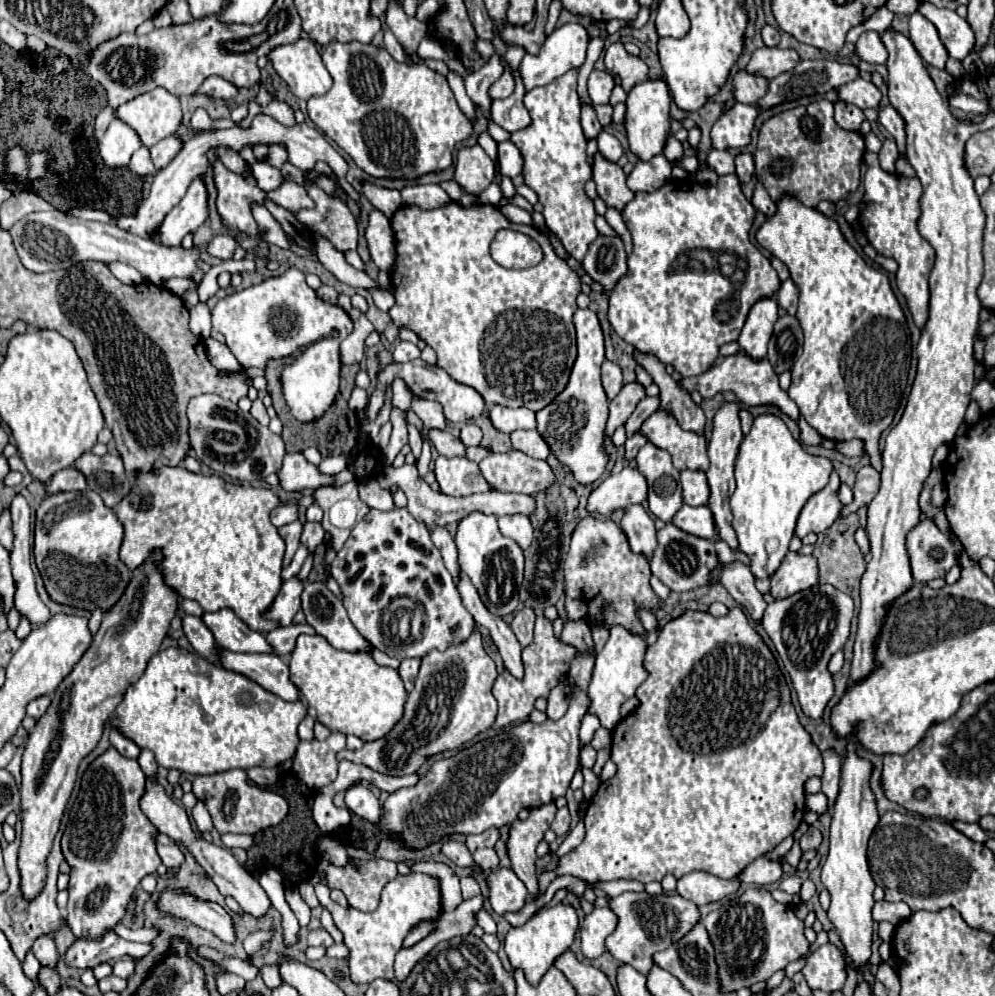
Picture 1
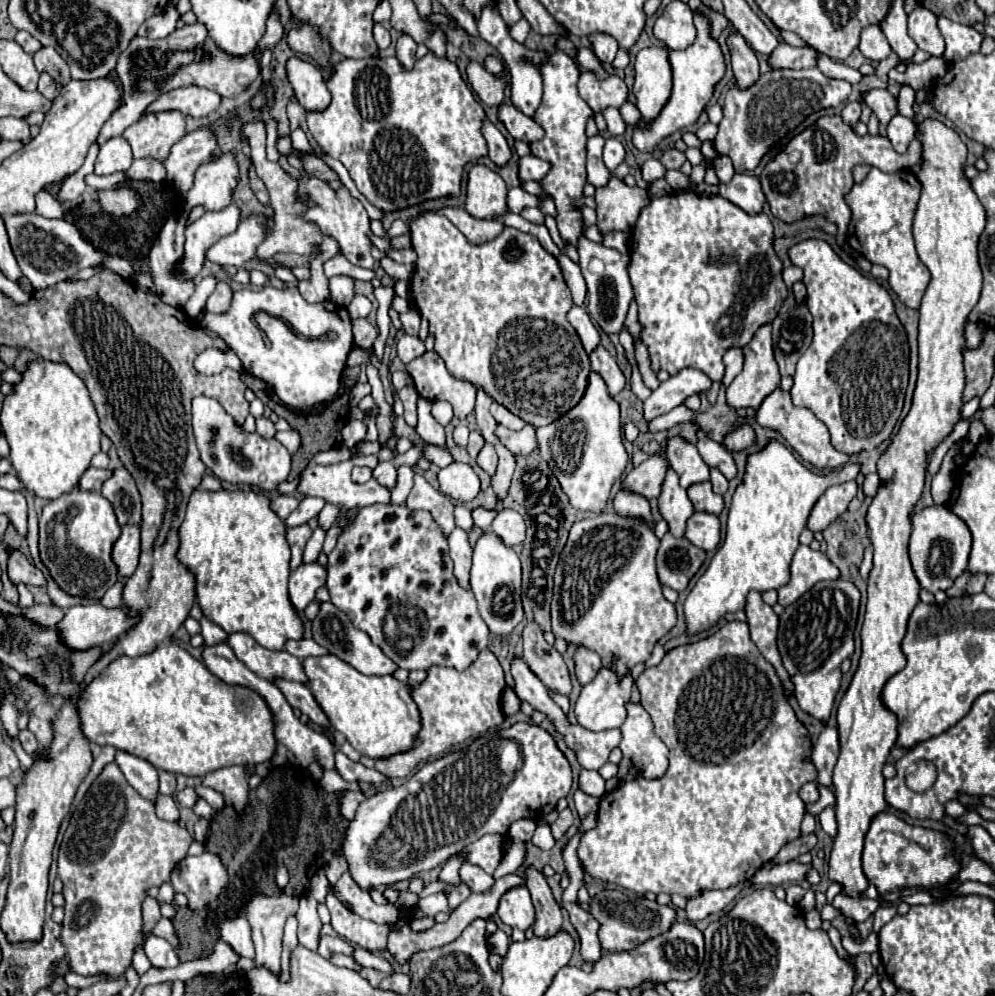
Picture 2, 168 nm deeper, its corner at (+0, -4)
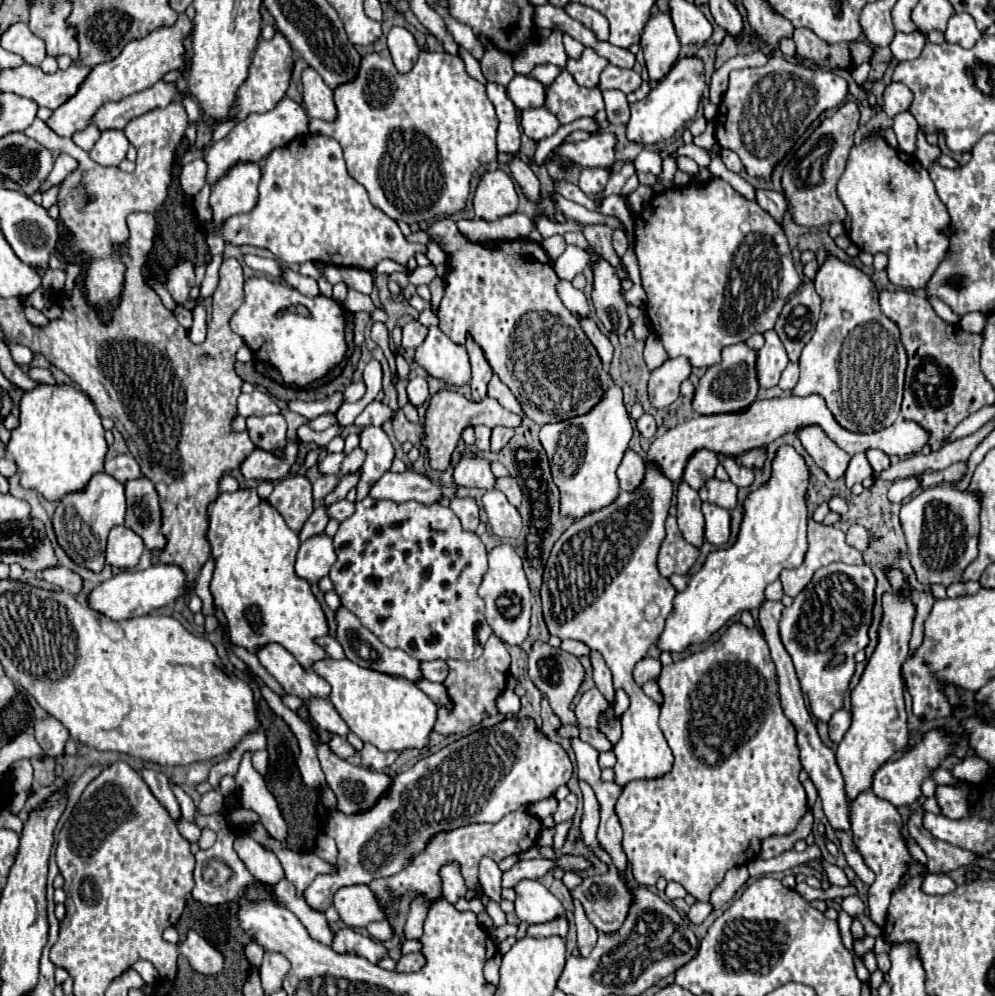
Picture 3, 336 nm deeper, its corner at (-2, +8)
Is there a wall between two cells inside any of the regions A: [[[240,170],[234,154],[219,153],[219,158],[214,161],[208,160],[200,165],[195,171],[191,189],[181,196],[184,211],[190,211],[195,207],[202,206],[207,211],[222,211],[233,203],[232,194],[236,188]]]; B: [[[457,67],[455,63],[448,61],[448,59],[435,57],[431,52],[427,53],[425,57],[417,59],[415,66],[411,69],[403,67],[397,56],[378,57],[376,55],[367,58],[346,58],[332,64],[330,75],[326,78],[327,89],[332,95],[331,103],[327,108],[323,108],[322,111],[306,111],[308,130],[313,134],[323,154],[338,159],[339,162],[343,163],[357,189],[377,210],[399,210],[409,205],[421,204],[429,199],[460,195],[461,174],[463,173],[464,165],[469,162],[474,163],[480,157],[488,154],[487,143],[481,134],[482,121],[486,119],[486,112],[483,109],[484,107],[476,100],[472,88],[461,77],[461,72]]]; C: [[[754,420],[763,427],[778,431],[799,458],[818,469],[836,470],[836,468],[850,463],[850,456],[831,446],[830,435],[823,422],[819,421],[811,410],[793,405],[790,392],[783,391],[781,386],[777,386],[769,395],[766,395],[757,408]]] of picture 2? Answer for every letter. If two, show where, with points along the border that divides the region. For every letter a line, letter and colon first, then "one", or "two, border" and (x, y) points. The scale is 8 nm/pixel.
A: one
B: one
C: one

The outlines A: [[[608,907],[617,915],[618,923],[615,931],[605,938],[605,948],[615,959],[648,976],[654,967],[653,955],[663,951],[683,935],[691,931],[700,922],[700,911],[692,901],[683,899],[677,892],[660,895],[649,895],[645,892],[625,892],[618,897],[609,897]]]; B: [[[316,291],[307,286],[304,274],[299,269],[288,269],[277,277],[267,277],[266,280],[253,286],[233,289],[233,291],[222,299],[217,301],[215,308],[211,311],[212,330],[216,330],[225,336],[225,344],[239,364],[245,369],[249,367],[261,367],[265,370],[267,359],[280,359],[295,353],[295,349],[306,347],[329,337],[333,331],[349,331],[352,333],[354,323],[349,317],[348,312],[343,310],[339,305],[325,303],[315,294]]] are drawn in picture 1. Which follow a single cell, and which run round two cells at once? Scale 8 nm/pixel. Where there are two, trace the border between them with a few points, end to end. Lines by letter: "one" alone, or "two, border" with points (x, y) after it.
A: one
B: one

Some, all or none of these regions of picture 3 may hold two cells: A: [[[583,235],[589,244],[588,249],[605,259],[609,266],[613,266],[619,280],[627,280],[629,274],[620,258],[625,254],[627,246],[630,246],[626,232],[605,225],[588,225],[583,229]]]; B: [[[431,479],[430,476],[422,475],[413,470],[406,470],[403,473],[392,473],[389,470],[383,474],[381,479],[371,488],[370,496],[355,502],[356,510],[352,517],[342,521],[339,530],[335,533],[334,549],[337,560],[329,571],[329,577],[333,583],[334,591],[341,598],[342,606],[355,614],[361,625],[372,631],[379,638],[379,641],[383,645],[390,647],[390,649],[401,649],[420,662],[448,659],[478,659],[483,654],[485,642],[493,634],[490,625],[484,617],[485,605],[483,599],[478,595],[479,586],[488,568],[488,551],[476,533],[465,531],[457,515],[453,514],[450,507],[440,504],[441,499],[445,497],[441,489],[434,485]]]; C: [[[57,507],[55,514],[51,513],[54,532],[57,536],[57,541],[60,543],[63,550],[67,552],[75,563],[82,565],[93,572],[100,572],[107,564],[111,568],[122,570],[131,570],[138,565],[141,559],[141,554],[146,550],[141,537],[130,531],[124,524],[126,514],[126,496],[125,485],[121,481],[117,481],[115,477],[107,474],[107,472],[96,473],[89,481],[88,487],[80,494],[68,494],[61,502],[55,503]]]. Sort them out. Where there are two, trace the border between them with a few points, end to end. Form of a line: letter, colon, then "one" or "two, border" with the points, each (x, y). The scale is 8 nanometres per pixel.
A: two, border (614, 230), (611, 233), (611, 243), (619, 257)
B: two, border (369, 496), (378, 499), (392, 499), (397, 502), (415, 501), (423, 505), (439, 504)
C: two, border (124, 524), (115, 526), (108, 533), (104, 550), (104, 561), (106, 563)

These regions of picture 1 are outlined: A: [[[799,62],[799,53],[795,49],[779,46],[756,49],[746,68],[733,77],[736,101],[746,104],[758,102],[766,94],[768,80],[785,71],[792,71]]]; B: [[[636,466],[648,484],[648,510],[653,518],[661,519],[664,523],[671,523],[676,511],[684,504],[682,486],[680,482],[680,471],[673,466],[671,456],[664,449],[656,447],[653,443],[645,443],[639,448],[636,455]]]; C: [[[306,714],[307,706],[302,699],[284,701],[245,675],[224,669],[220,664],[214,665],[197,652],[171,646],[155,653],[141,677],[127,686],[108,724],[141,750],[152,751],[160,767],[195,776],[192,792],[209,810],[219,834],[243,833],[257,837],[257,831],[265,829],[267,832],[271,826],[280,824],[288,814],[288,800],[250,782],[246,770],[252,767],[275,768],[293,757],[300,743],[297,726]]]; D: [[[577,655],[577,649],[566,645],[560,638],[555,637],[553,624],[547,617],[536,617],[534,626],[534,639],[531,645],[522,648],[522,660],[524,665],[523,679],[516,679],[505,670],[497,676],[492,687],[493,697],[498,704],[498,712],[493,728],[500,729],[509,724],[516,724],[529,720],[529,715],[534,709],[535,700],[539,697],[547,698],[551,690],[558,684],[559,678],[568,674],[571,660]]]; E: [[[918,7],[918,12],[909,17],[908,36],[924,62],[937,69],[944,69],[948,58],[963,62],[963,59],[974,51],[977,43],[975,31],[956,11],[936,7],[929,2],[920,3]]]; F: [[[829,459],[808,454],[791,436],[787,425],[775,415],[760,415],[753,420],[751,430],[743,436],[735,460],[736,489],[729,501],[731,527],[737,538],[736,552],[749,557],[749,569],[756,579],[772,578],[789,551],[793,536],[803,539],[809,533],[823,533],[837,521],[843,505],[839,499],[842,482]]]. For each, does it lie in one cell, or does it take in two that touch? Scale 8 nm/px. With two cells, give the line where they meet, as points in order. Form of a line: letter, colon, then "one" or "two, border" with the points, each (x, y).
A: two, border (745, 69), (751, 73), (761, 74), (768, 79)
B: one
C: two, border (245, 770), (237, 767), (221, 772), (198, 774), (195, 776)
D: one
E: two, border (918, 12), (936, 28), (948, 57)
F: two, border (833, 471), (826, 485), (818, 490), (802, 506), (796, 520), (795, 534)

